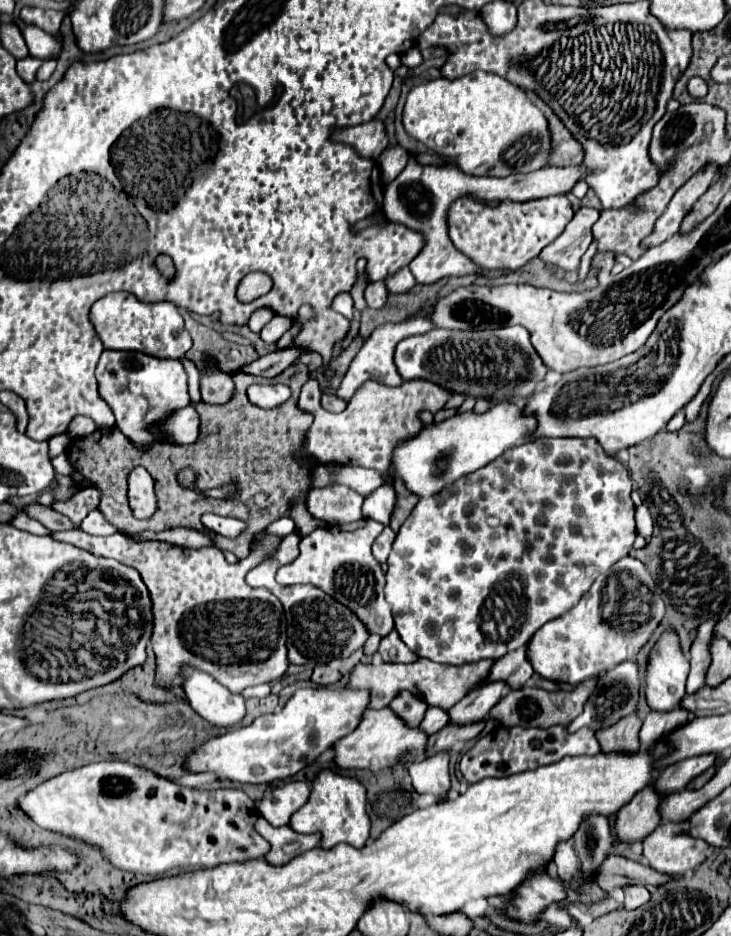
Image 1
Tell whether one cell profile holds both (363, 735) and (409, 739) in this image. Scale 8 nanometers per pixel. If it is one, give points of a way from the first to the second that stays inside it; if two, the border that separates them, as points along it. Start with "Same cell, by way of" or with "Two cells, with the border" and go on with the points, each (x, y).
Same cell, by way of (405, 741)

